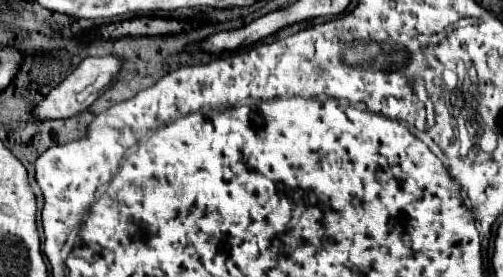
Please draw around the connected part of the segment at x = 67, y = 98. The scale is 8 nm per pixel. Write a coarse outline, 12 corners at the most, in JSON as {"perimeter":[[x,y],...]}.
{"perimeter":[[114,55],[86,57],[32,109],[32,121],[86,111],[114,81]]}

